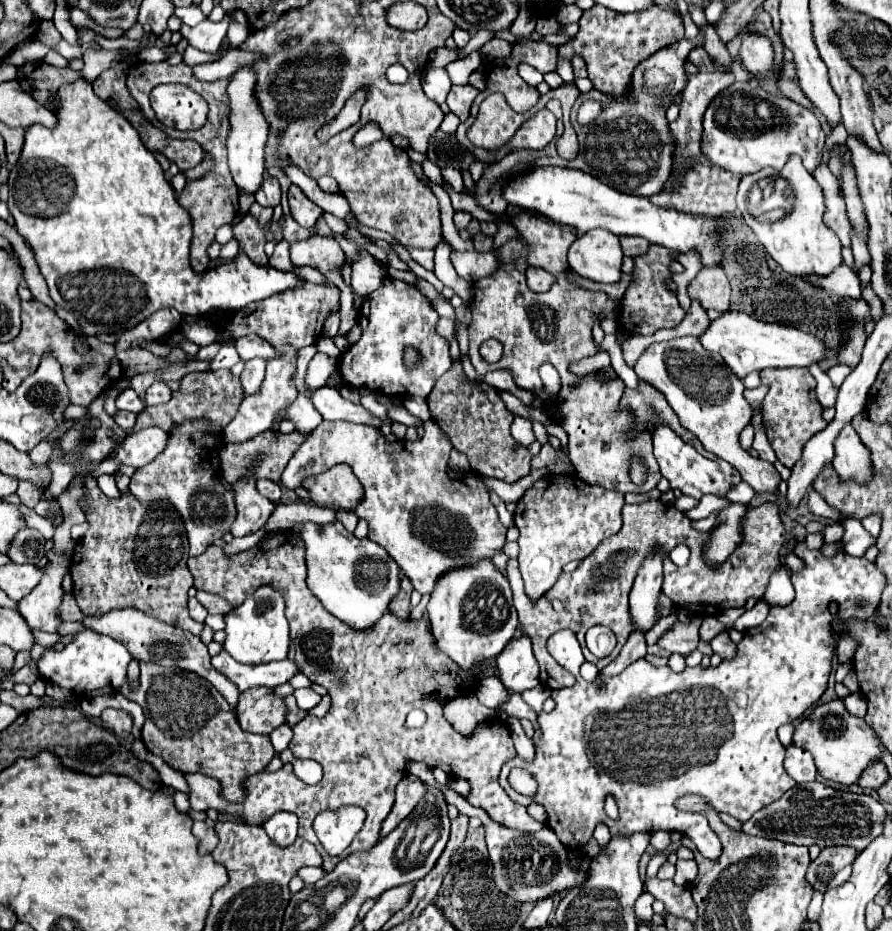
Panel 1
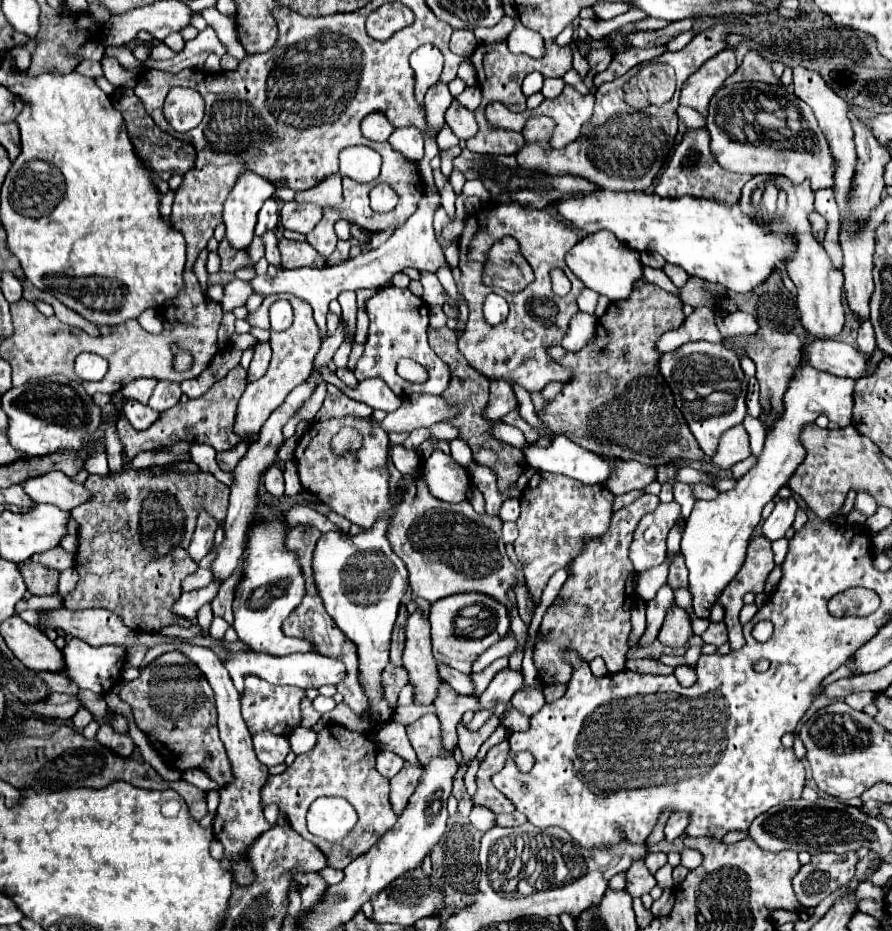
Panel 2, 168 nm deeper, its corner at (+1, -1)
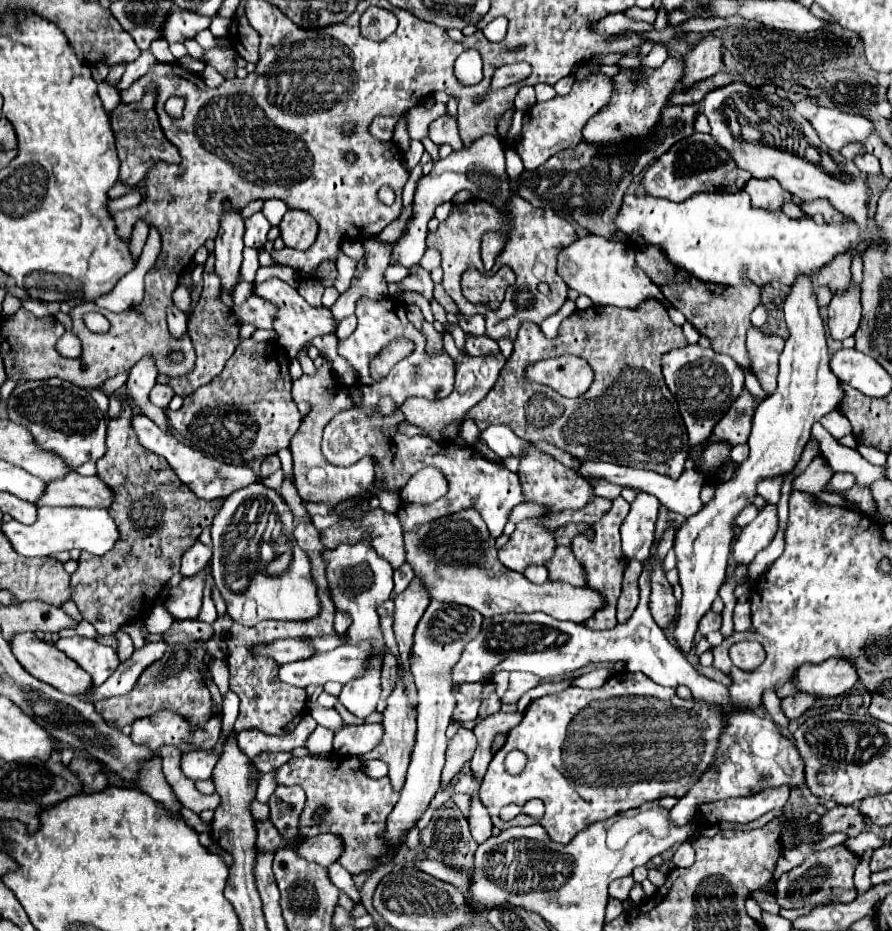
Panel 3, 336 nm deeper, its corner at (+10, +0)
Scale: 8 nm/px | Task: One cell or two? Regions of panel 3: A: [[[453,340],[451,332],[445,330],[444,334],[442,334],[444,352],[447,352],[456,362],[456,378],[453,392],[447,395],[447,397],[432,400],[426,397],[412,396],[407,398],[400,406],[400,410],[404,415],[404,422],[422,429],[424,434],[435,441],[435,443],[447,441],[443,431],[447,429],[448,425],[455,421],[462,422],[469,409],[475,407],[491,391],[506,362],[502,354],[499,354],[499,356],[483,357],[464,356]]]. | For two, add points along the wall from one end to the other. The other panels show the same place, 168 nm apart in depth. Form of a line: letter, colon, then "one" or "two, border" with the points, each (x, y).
A: one

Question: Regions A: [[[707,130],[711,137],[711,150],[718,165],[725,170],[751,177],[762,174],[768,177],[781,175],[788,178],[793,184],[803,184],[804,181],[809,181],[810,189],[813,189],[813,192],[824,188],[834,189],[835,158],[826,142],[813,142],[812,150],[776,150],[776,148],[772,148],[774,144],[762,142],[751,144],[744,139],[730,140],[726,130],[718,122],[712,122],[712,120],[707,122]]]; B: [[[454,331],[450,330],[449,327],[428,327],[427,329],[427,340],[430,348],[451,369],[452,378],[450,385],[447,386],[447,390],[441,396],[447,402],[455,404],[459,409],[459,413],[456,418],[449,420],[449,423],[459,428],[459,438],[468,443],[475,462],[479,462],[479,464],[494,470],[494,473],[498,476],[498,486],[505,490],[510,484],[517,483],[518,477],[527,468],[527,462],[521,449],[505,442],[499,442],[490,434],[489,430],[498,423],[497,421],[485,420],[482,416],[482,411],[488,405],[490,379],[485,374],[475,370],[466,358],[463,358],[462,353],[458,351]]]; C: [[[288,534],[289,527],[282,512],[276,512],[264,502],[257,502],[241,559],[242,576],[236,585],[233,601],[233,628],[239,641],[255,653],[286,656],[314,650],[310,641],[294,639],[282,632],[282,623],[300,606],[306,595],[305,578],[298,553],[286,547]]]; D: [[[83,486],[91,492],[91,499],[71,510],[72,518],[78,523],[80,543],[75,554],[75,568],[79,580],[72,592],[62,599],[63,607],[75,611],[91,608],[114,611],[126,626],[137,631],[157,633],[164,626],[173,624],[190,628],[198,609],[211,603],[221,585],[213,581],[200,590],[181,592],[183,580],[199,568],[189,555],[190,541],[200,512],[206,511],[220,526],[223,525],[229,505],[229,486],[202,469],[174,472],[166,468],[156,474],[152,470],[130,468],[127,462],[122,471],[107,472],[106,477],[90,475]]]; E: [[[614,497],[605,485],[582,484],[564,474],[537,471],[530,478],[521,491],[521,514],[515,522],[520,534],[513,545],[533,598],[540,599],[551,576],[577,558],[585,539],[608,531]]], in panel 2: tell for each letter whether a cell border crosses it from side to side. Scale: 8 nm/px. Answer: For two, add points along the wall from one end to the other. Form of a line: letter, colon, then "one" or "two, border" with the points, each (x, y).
A: one
B: one
C: one
D: two, border (182, 594), (174, 602), (171, 610), (178, 618), (190, 621)
E: one

